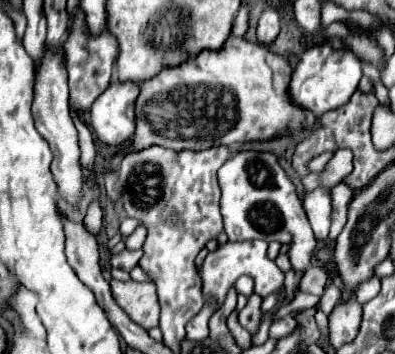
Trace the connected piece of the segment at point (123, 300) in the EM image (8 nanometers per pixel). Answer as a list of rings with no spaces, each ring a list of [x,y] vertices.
[[[111,279],[111,293],[117,305],[145,331],[159,323],[159,301],[153,283]]]

